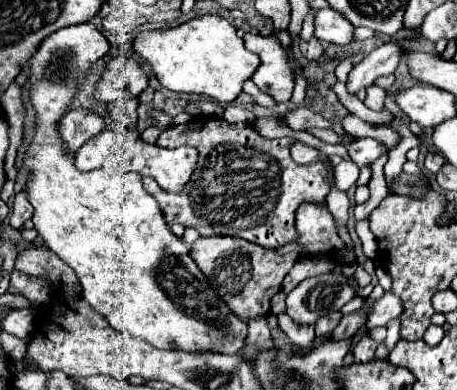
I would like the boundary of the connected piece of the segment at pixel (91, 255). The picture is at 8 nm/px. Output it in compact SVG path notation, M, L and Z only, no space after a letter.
M92 22L74 24L44 38L30 60L20 66L20 70L28 74L30 102L36 110L34 140L24 154L24 192L34 206L34 228L42 236L46 248L74 268L82 284L82 298L86 298L92 310L102 314L114 330L128 332L166 350L176 348L184 352L210 350L238 354L246 338L246 322L226 308L220 296L206 282L204 274L200 274L182 238L172 234L168 228L156 198L144 190L142 176L112 168L82 172L74 166L74 156L66 150L60 134L60 122L70 110L72 100L78 96L82 80L90 74L90 66L106 56L108 50L110 44Z

